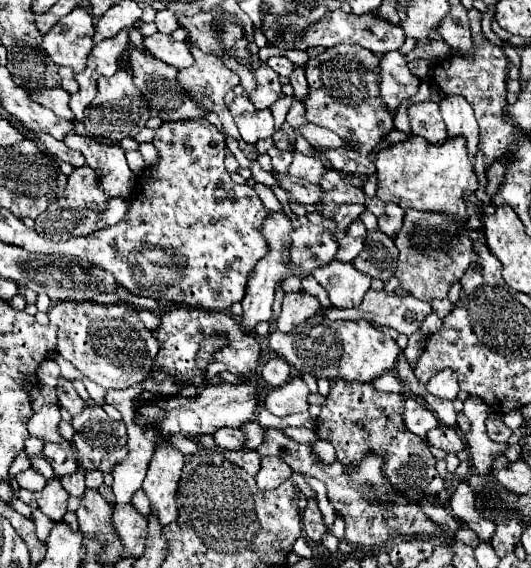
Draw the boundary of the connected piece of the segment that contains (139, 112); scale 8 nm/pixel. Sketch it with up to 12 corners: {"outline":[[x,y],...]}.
{"outline":[[130,73],[100,77],[88,137],[140,133],[150,109]]}

